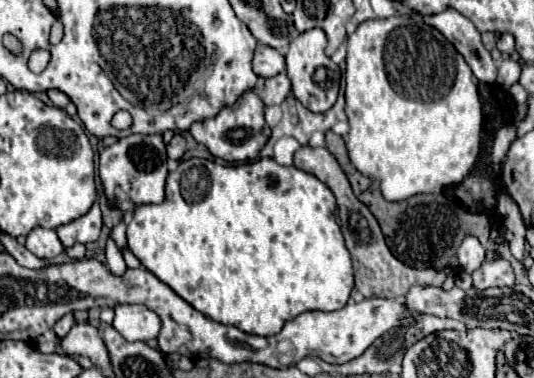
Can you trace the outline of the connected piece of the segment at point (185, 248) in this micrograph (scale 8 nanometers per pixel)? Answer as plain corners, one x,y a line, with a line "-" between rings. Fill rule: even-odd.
185,159
179,163
179,167
169,173
167,177
167,187
165,187
165,201
159,205
137,205
133,211
133,219
127,225
127,243
133,255
161,281
165,281
179,297
189,301
197,311
205,313
217,323
225,325
237,325
245,333
253,335
277,335
283,327
285,321
297,317
303,311
337,311
343,309
347,299
350,298
353,289
353,265
352,259
345,247
341,229
335,221
335,197
331,189
321,183
317,177
311,173
305,173
297,167
283,167
275,163
273,159
257,159
249,163
239,163
239,165
219,165
209,159

